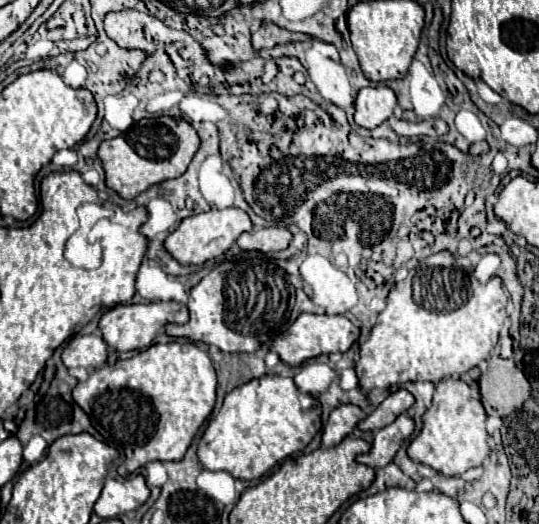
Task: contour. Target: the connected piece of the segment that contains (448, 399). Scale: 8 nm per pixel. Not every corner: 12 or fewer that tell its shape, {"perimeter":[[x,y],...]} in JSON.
{"perimeter":[[461,379],[435,385],[407,453],[443,475],[489,455],[485,409]]}

